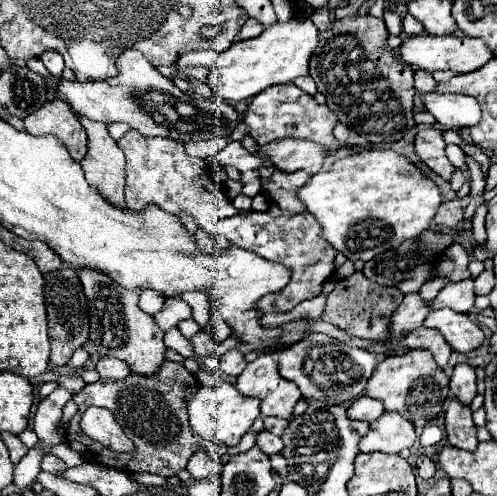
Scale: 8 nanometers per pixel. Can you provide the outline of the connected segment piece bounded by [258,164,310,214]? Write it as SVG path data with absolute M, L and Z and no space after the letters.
M260 164L258 168L260 180L262 180L262 192L270 198L270 202L278 204L282 210L288 212L304 212L304 204L296 198L298 188L302 188L308 182L308 174L304 170L300 172L276 172L276 168L268 168Z

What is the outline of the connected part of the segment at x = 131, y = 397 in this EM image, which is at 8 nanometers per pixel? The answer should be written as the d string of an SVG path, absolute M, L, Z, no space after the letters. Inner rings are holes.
M164 362L158 374L154 376L136 376L130 374L126 380L104 380L100 378L94 384L86 384L82 392L74 396L78 404L76 416L68 424L68 444L72 450L80 450L82 458L94 464L106 464L116 470L124 470L126 474L136 472L152 472L164 478L176 476L180 470L186 468L190 456L198 450L198 446L206 448L206 442L192 432L188 424L186 404L198 392L198 380L176 362ZM88 406L104 406L112 410L118 424L124 428L128 438L136 444L134 452L112 452L100 446L96 440L86 438L82 432L82 446L80 446L80 418Z

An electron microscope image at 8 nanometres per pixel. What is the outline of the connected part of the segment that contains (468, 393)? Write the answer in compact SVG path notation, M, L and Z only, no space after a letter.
M468 364L454 366L452 378L450 378L450 394L460 400L464 406L470 406L472 398L476 396L476 374L474 368Z

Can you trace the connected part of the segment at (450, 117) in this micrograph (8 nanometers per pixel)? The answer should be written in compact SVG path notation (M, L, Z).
M428 92L422 98L424 108L438 120L438 124L456 130L472 128L480 122L480 104L466 94L438 94Z

